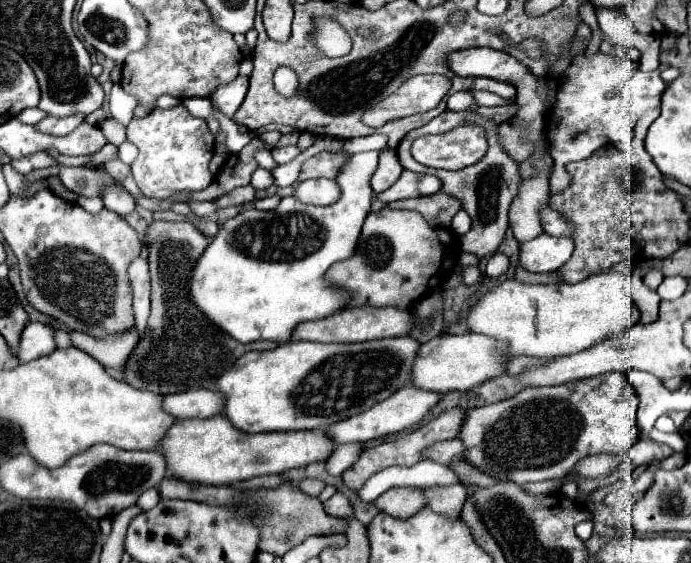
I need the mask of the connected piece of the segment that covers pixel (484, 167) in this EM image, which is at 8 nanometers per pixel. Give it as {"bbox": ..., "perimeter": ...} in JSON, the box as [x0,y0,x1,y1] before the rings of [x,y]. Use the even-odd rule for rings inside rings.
{"bbox":[396,111,522,259],"perimeter":[[[460,111],[460,123],[464,123],[464,121],[472,121],[472,123],[478,123],[480,127],[484,127],[484,131],[488,135],[488,145],[490,145],[488,153],[478,163],[474,163],[466,169],[442,171],[442,169],[428,169],[424,165],[416,163],[416,159],[412,159],[410,151],[412,141],[410,139],[404,139],[402,147],[398,147],[396,153],[398,153],[398,159],[400,159],[404,169],[438,177],[442,181],[442,193],[446,193],[450,197],[456,197],[462,203],[462,209],[472,219],[472,227],[466,235],[460,237],[460,249],[466,251],[466,253],[476,255],[478,259],[484,259],[484,257],[490,257],[492,253],[496,253],[496,249],[500,247],[500,243],[504,239],[504,233],[508,229],[508,209],[510,209],[510,203],[520,189],[522,177],[520,177],[520,171],[518,171],[518,163],[504,151],[504,147],[498,139],[498,123],[494,119],[482,117],[474,111]]]}

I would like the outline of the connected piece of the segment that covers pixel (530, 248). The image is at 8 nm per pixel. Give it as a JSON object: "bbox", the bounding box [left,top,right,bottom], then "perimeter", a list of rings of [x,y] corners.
{"bbox":[520,233,574,273],"perimeter":[[[546,233],[520,245],[520,263],[532,273],[552,273],[574,253],[574,241]]]}

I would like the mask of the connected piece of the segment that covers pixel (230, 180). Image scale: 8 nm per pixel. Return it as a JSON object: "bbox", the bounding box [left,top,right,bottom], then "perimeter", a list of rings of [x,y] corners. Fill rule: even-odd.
{"bbox":[176,137,264,203],"perimeter":[[[256,137],[240,153],[234,153],[224,161],[224,165],[216,173],[214,181],[204,191],[198,191],[196,195],[176,195],[176,201],[184,201],[184,203],[188,203],[188,201],[216,201],[222,195],[234,191],[236,187],[248,185],[252,171],[258,167],[252,153],[260,147],[264,147],[264,143]]]}

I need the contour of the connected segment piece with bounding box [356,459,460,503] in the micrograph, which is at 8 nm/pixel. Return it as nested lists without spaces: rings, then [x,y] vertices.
[[[424,459],[412,467],[388,467],[372,475],[356,491],[356,495],[364,503],[372,503],[378,495],[382,495],[392,487],[430,487],[430,485],[448,485],[458,481],[460,479],[450,471],[450,467]]]

